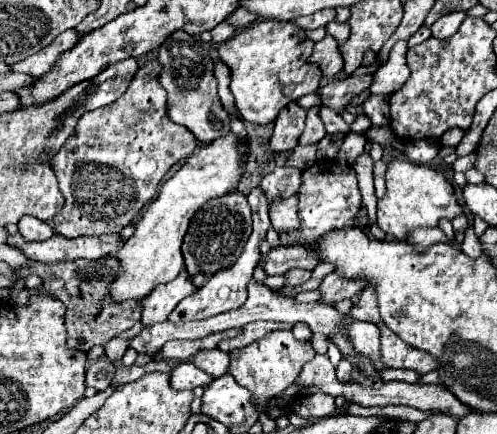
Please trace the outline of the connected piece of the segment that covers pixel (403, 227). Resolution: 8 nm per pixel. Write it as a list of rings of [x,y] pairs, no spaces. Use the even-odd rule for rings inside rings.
[[[408,161],[388,163],[386,195],[378,199],[378,225],[384,233],[396,241],[406,241],[418,227],[438,227],[440,219],[452,221],[462,215],[462,207],[454,195],[450,181],[432,167],[414,165]]]

